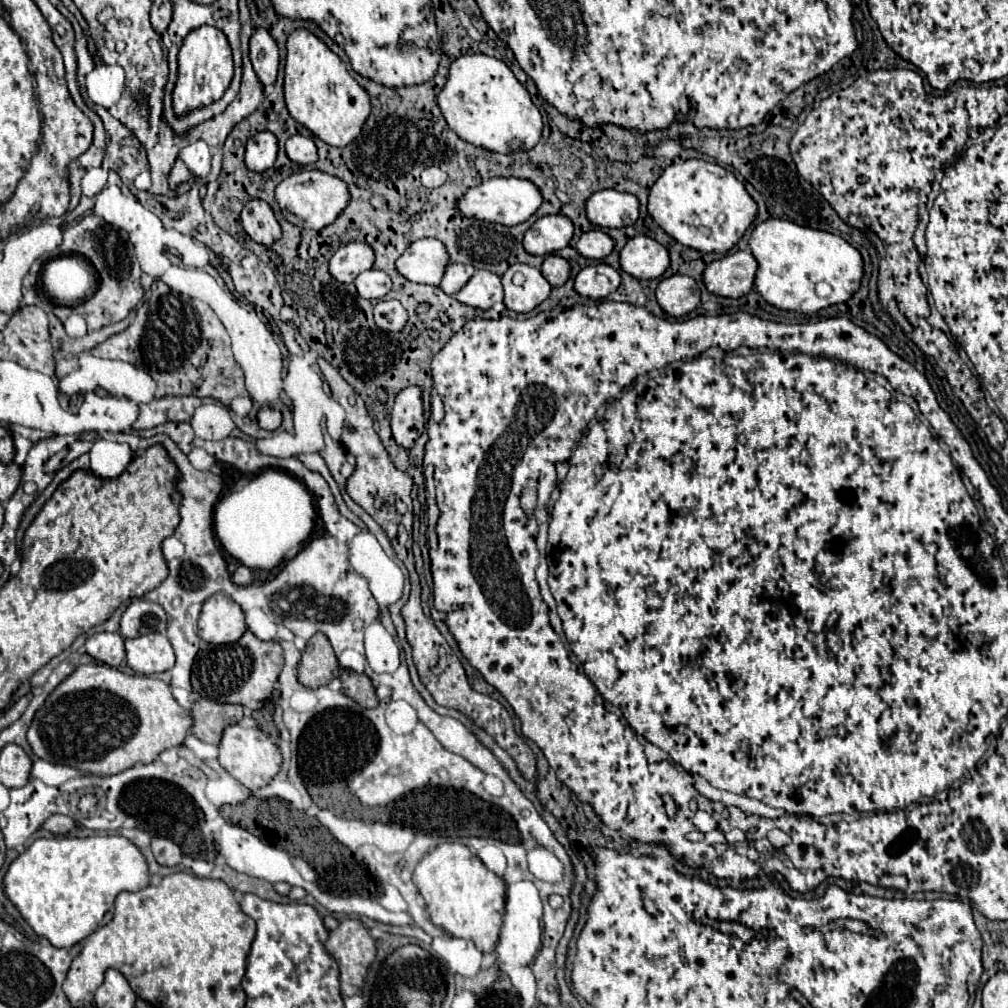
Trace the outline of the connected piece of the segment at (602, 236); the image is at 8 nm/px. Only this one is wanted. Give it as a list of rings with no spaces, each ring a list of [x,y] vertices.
[[[601,229],[583,233],[579,243],[577,243],[577,251],[587,257],[587,259],[595,259],[595,261],[603,261],[615,247],[615,241]]]

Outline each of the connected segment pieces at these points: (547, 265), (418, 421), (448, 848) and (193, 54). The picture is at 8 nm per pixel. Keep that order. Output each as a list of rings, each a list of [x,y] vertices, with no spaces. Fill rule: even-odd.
[[[547,255],[543,261],[543,267],[541,267],[541,273],[553,287],[561,287],[569,279],[571,267],[563,257]]]
[[[407,385],[397,393],[393,411],[391,411],[391,431],[397,445],[409,449],[413,447],[415,439],[419,437],[419,431],[425,427],[423,417],[423,399],[421,399],[421,387]]]
[[[443,843],[427,853],[413,873],[413,883],[427,903],[429,917],[453,937],[471,939],[479,951],[491,953],[497,945],[497,929],[505,917],[505,881],[489,871],[483,861],[463,843]]]
[[[203,25],[191,31],[185,37],[183,47],[179,51],[179,79],[173,91],[175,115],[183,115],[191,109],[197,109],[221,99],[231,79],[233,79],[233,55],[225,33],[211,25]]]

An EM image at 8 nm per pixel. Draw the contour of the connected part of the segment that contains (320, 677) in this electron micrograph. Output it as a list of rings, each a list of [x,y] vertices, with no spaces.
[[[315,633],[303,651],[299,663],[299,681],[305,687],[321,687],[339,677],[339,669],[341,667],[329,639],[323,633]]]

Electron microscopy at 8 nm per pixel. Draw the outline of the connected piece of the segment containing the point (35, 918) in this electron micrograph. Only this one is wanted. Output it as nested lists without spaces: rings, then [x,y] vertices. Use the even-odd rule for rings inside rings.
[[[121,835],[37,839],[5,875],[5,893],[33,931],[55,947],[71,947],[95,933],[121,891],[145,889],[151,881],[139,847]]]

